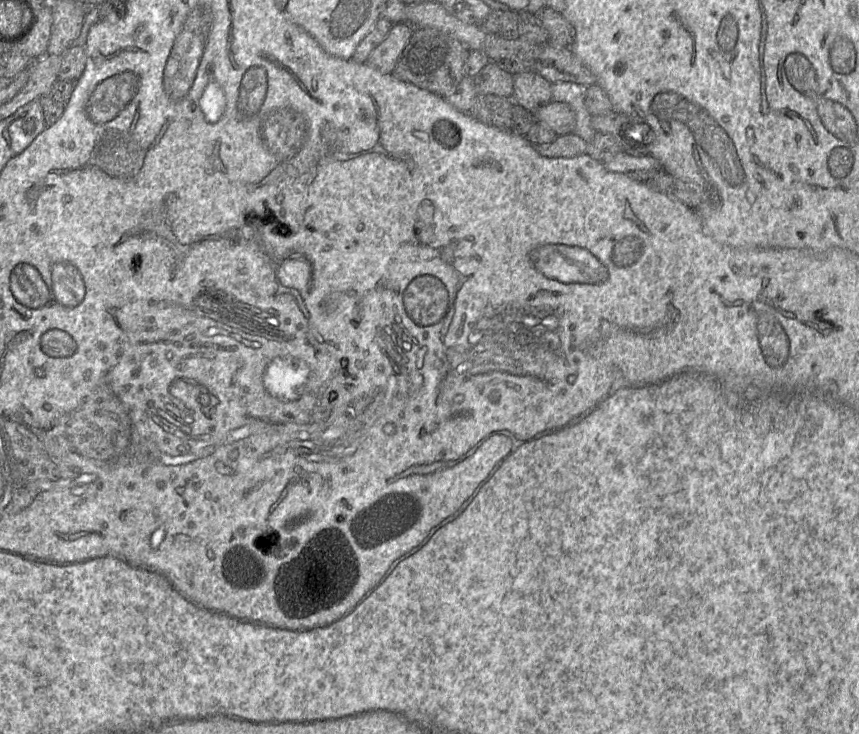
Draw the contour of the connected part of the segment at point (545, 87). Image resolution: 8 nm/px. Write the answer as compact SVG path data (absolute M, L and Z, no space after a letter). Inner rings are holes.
M535 72L517 73L514 76L512 100L531 113L552 101L551 83Z

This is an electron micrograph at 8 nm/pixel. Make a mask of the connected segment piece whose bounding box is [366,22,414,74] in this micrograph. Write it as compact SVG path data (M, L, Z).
M407 22L393 24L388 35L372 51L366 63L383 74L391 74L413 30L412 25Z

